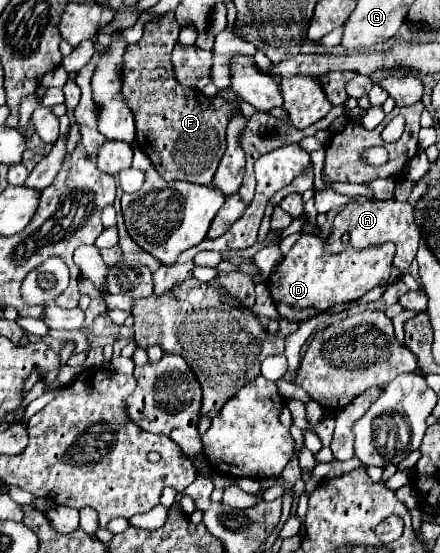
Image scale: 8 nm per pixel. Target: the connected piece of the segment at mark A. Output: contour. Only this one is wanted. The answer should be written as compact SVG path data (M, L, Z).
M352 197L352 203L348 203L334 219L334 227L330 231L330 243L328 243L328 253L338 253L342 249L340 237L344 233L350 233L350 245L360 249L384 241L392 241L396 245L396 255L394 255L394 265L396 267L408 267L418 251L420 245L420 233L416 229L416 223L412 219L412 205L408 201L396 201L396 199L368 199L368 197Z

